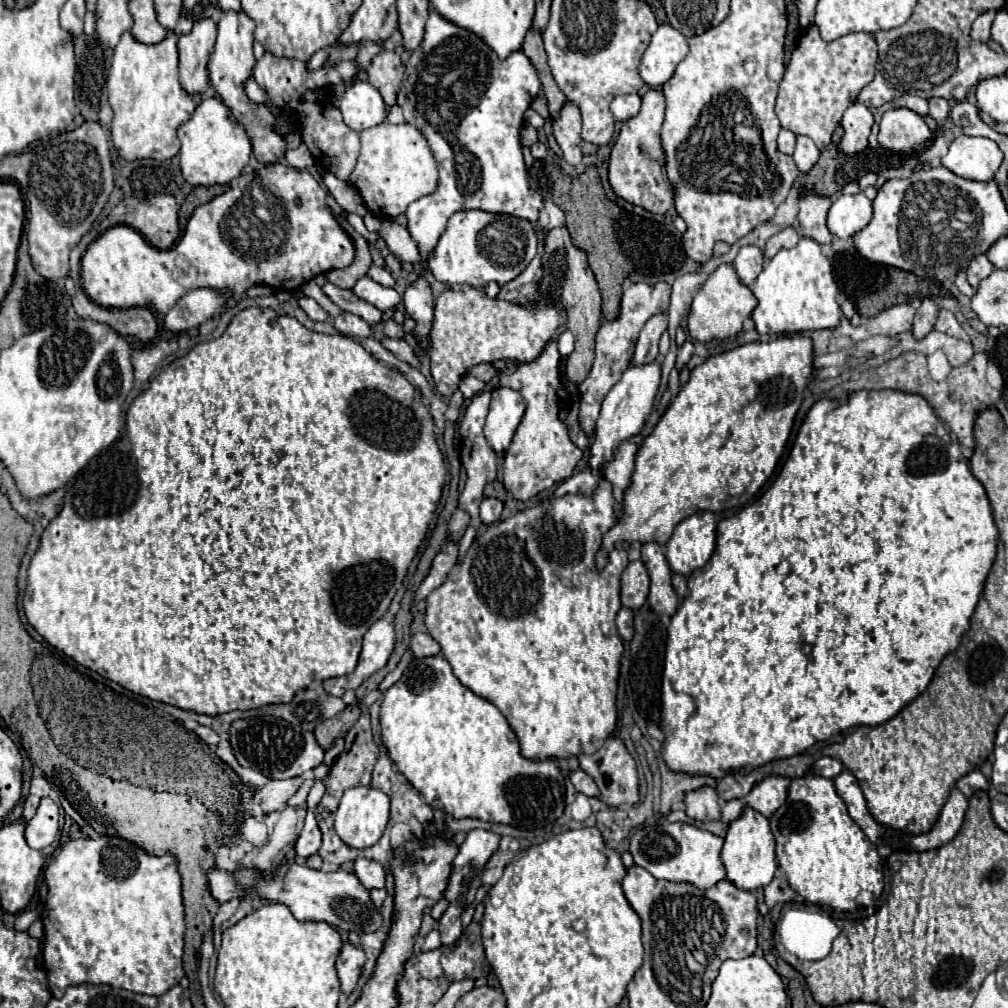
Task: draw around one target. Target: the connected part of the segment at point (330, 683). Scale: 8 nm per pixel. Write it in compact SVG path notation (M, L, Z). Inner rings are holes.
M377 620L363 636L363 648L359 654L357 668L351 674L325 680L323 682L325 690L333 696L343 696L345 690L357 690L371 674L375 674L387 664L393 652L393 644L395 644L393 624L389 624L387 620Z

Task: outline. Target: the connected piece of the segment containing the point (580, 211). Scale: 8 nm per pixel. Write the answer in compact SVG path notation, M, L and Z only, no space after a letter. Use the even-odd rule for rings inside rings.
M557 164L545 166L545 172L551 174L551 182L553 182L551 200L567 214L567 228L573 244L581 248L589 258L589 266L597 278L603 296L603 316L607 320L615 320L619 316L619 306L621 306L621 294L623 294L621 284L633 272L633 264L621 254L621 246L613 230L615 218L619 216L619 206L611 204L611 200L605 196L595 166L589 166L581 176L575 178L563 174Z

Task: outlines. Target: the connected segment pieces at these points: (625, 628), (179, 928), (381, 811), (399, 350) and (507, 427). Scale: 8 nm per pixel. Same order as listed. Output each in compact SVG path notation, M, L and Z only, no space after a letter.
M621 608L617 614L617 628L621 638L631 640L633 636L633 610L631 608Z
M101 836L97 840L71 840L67 842L59 854L47 864L45 868L45 882L49 886L47 892L47 910L43 916L43 926L45 926L45 938L43 938L43 960L45 960L45 970L49 978L49 988L53 998L63 996L67 986L77 986L83 982L91 984L111 984L115 988L125 988L137 994L149 994L149 996L159 996L167 992L171 986L179 984L183 978L183 934L185 934L185 918L183 918L183 902L181 902L181 878L177 872L175 858L165 854L165 856L149 856L135 844L121 840L117 836Z
M351 788L343 794L335 812L335 832L351 848L369 848L379 842L389 820L389 800L377 788Z
M385 338L385 340L381 340L381 344L383 344L387 350L391 350L399 360L411 364L413 368L419 368L419 366L421 366L419 356L417 356L417 352L413 350L413 346L411 346L409 342L405 342L405 340L391 340L391 338Z
M497 388L491 392L491 408L485 422L485 438L497 454L503 454L525 414L525 400L513 388Z

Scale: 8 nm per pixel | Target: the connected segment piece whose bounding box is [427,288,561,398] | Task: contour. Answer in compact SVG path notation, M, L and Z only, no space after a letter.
M477 288L443 292L435 302L431 348L427 352L437 390L449 398L457 390L465 372L481 362L495 362L501 358L519 362L535 360L553 338L559 324L559 312L553 306L533 304L531 300L503 302L497 298L485 298L483 290Z

